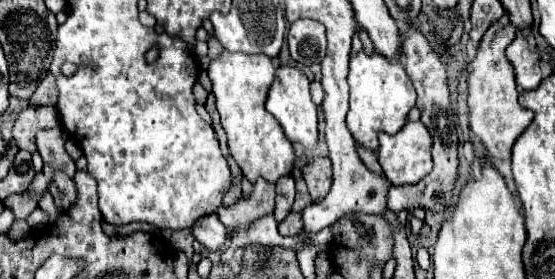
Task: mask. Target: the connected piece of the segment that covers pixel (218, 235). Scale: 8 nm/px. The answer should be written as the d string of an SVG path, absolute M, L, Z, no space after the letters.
M216 214L204 216L202 220L198 220L198 224L194 224L194 228L192 228L192 234L208 250L220 250L224 246L224 242L228 240L226 226L220 222L220 218Z

